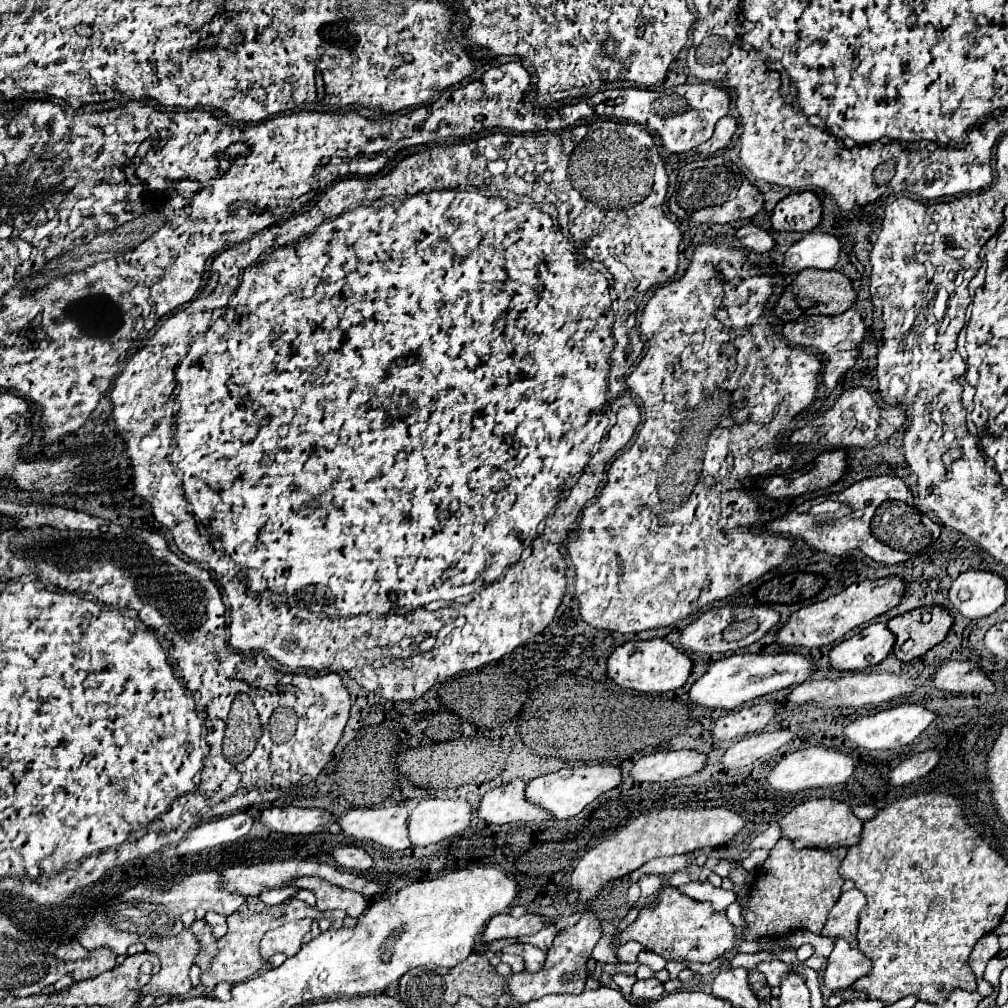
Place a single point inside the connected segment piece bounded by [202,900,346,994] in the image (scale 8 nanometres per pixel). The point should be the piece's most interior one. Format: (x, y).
(238, 958)

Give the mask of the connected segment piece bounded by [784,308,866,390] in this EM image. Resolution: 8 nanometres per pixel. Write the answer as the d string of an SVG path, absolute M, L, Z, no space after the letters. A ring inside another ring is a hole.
M848 310L840 316L802 316L796 322L786 322L784 324L784 336L788 342L802 346L802 348L814 348L814 350L824 350L828 356L828 362L824 366L824 384L828 390L834 390L840 382L840 378L854 366L856 358L860 356L860 344L864 342L866 336L866 326L858 310Z

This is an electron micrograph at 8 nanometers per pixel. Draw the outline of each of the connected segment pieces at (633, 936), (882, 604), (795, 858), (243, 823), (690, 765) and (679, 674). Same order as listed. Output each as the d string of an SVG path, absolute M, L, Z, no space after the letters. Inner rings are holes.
M664 888L658 894L658 906L642 908L636 922L616 936L616 944L626 944L628 940L636 940L644 950L652 950L664 960L694 962L712 962L738 944L736 930L724 912L716 912L710 902L696 902L684 896L676 888Z
M886 576L880 580L864 580L848 586L844 592L824 600L800 608L792 614L788 624L778 632L778 644L782 646L796 646L796 648L818 648L832 644L834 640L842 638L850 630L860 624L870 622L872 618L886 614L888 610L896 608L906 592L906 580L902 576Z
M780 838L776 846L770 850L770 856L762 864L762 868L756 874L756 880L750 888L750 900L744 906L744 922L746 928L742 930L742 938L747 941L758 940L759 938L782 938L790 934L790 930L810 930L814 934L820 934L830 908L840 898L840 888L844 884L842 876L838 874L838 868L846 856L846 848L836 850L818 850L818 848L806 848L796 850L788 838Z
M236 812L236 814L230 814L230 816L200 824L198 828L194 828L188 834L188 840L180 842L178 852L180 854L200 852L200 850L210 848L210 846L236 842L250 832L252 824L254 824L254 818L248 812Z
M676 750L676 752L658 752L652 756L640 758L630 776L636 782L672 782L698 774L706 766L708 756L698 754L696 750Z
M646 640L646 642L626 642L618 646L608 658L608 676L622 688L630 688L644 694L662 694L668 690L682 688L692 672L692 658L666 640Z

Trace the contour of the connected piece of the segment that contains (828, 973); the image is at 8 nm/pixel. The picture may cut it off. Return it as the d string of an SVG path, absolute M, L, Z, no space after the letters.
M838 938L834 944L836 946L828 956L828 966L824 970L824 984L830 990L842 990L868 974L872 962L860 950L852 950L842 938Z

